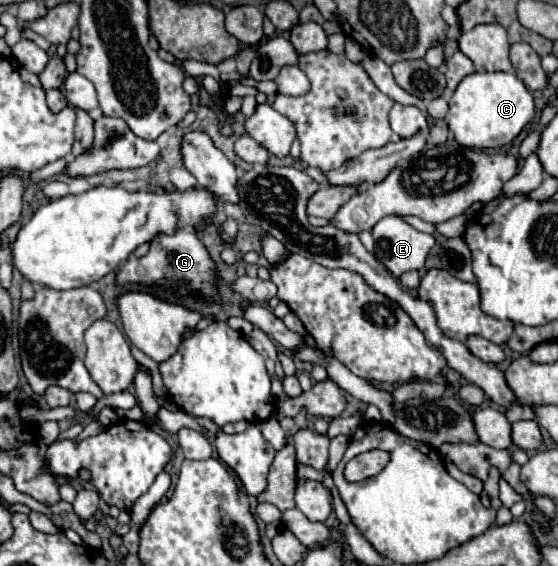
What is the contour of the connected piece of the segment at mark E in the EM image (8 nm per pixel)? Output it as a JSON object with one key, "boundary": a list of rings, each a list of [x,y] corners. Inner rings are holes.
{"boundary":[[[385,216],[383,220],[379,220],[373,226],[371,234],[373,234],[373,240],[375,240],[375,256],[381,260],[381,264],[385,264],[385,268],[395,278],[399,278],[403,272],[409,272],[409,270],[423,270],[425,258],[435,244],[435,238],[431,234],[417,232],[407,222],[403,222],[399,216]]]}

